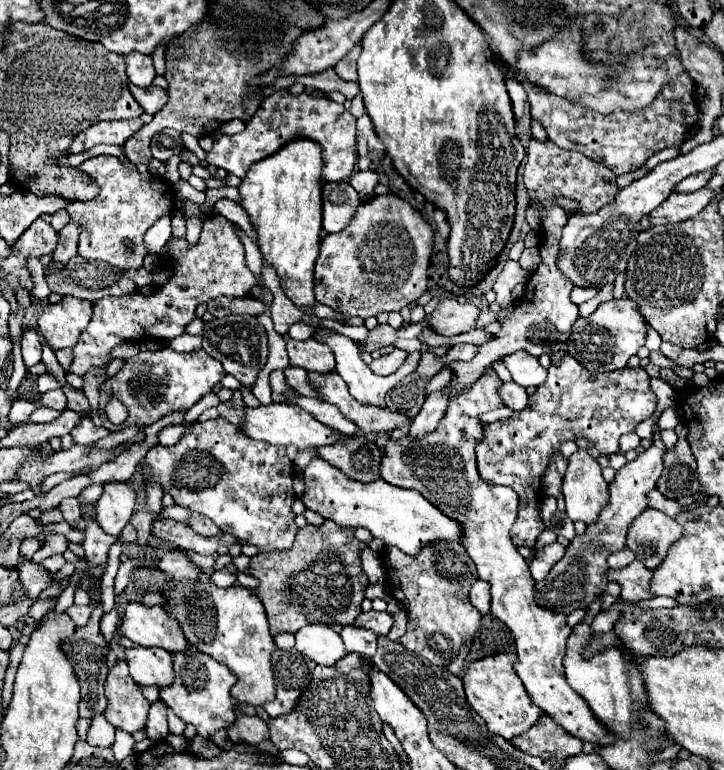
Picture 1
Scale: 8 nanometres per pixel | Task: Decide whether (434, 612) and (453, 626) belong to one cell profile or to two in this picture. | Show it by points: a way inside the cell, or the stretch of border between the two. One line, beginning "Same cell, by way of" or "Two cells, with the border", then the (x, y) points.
Same cell, by way of (444, 622)

